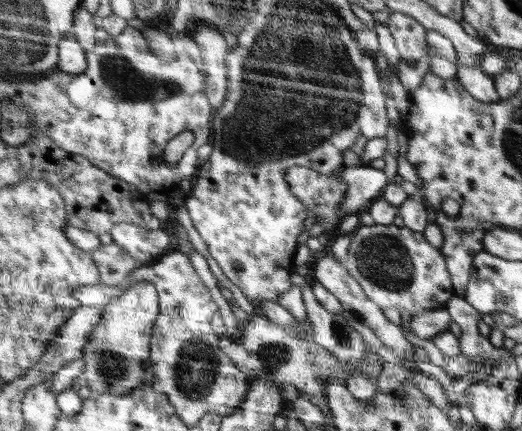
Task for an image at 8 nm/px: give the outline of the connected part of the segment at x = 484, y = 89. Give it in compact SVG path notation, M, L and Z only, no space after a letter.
M459 61L455 63L457 66L456 78L466 91L482 102L499 102L497 87L494 80L486 71L479 67L466 66L465 63Z

